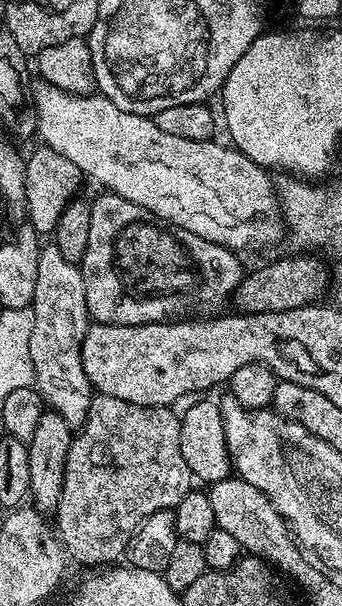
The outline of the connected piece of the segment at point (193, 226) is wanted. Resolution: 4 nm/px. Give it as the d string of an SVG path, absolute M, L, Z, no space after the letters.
M44 81L37 85L32 90L32 105L38 117L36 134L41 145L72 160L89 181L91 178L109 193L124 196L124 200L132 200L132 204L140 204L140 208L148 208L148 212L171 226L184 228L212 244L226 246L235 252L262 250L265 246L276 245L281 238L283 241L282 207L275 179L269 178L267 167L248 160L248 156L234 149L233 145L221 146L218 140L201 142L172 136L156 128L153 117L124 112L124 108L116 108L112 100L97 92L69 94Z

